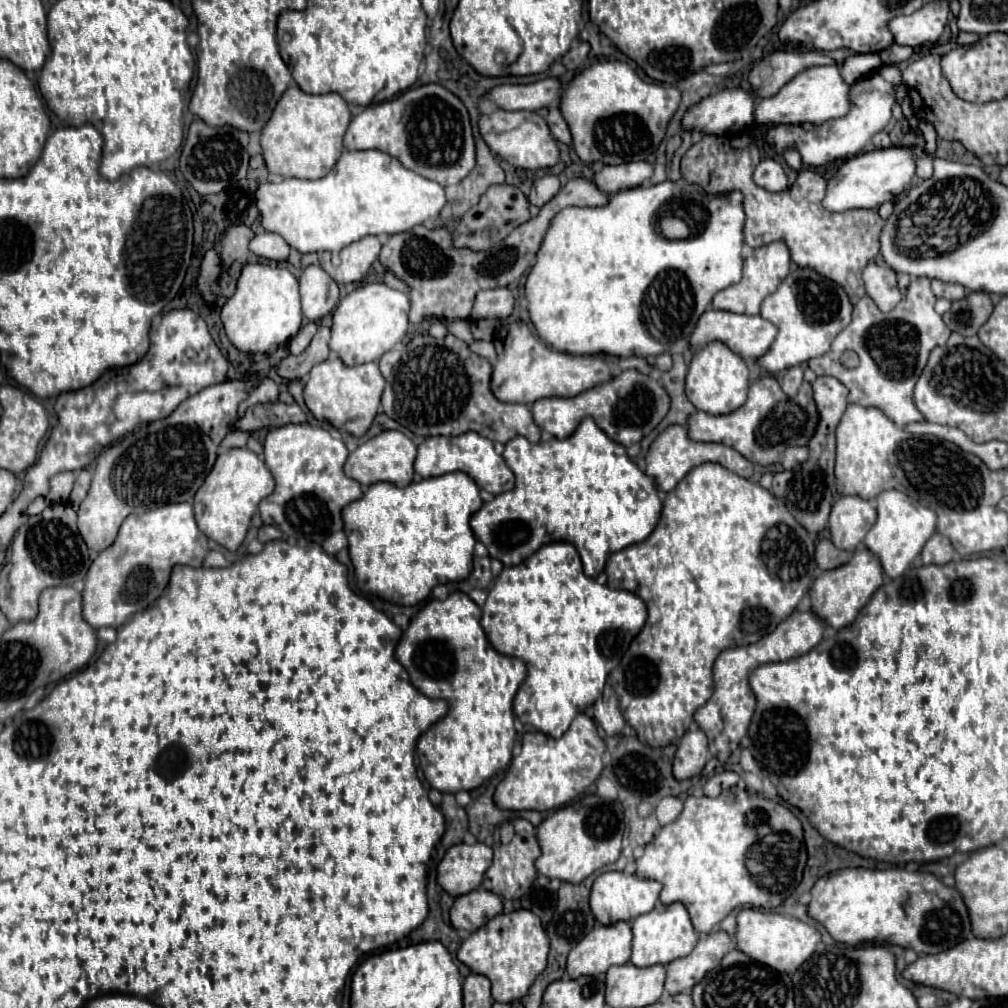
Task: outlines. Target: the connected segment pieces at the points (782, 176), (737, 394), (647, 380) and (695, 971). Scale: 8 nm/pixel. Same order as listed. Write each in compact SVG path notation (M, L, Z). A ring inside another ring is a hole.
M764 158L754 172L754 182L770 192L780 192L780 190L786 190L788 176L774 158Z
M710 342L702 346L688 368L686 376L686 396L696 406L696 410L702 410L706 414L730 414L746 402L748 392L748 368L744 360L734 354L726 344L722 342Z
M624 370L614 380L594 386L574 398L536 400L532 404L532 414L534 414L534 422L542 430L550 432L552 436L556 436L560 440L568 438L576 430L580 420L590 416L590 418L594 418L598 428L602 428L606 432L608 438L612 438L614 442L628 448L630 444L640 442L646 434L650 434L658 426L658 422L666 416L668 406L670 406L670 398L656 380L652 380L650 376L644 376L636 370Z
M724 930L710 932L700 938L692 954L678 958L666 966L666 992L680 994L690 992L708 970L718 966L730 946L730 936Z

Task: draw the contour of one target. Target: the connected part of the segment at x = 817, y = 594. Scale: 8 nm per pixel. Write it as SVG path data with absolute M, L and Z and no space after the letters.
M862 548L860 552L856 552L852 556L850 562L834 568L834 570L826 570L822 576L818 576L814 580L814 584L810 588L812 612L816 616L820 616L826 624L830 624L832 628L836 628L836 630L844 628L850 622L854 622L854 618L858 616L862 606L866 606L866 602L870 600L874 590L878 590L878 586L882 586L882 566L870 550Z

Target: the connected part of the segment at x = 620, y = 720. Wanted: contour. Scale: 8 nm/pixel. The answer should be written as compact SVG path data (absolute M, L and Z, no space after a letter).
M608 684L604 688L604 696L594 704L594 718L604 728L604 732L608 736L620 734L624 724L626 724L624 716L620 712L620 706L618 706L618 698Z

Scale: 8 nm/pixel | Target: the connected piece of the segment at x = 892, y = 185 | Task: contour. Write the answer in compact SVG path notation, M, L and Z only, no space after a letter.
M886 148L858 154L846 160L828 180L822 204L830 212L844 212L850 208L878 208L882 202L896 200L908 188L914 176L914 160L916 154L908 148Z

